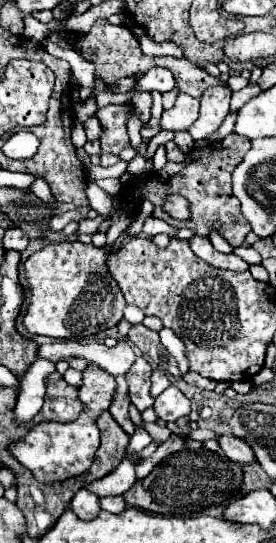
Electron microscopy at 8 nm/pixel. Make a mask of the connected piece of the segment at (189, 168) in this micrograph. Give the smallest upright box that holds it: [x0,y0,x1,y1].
[118,133,250,247]

